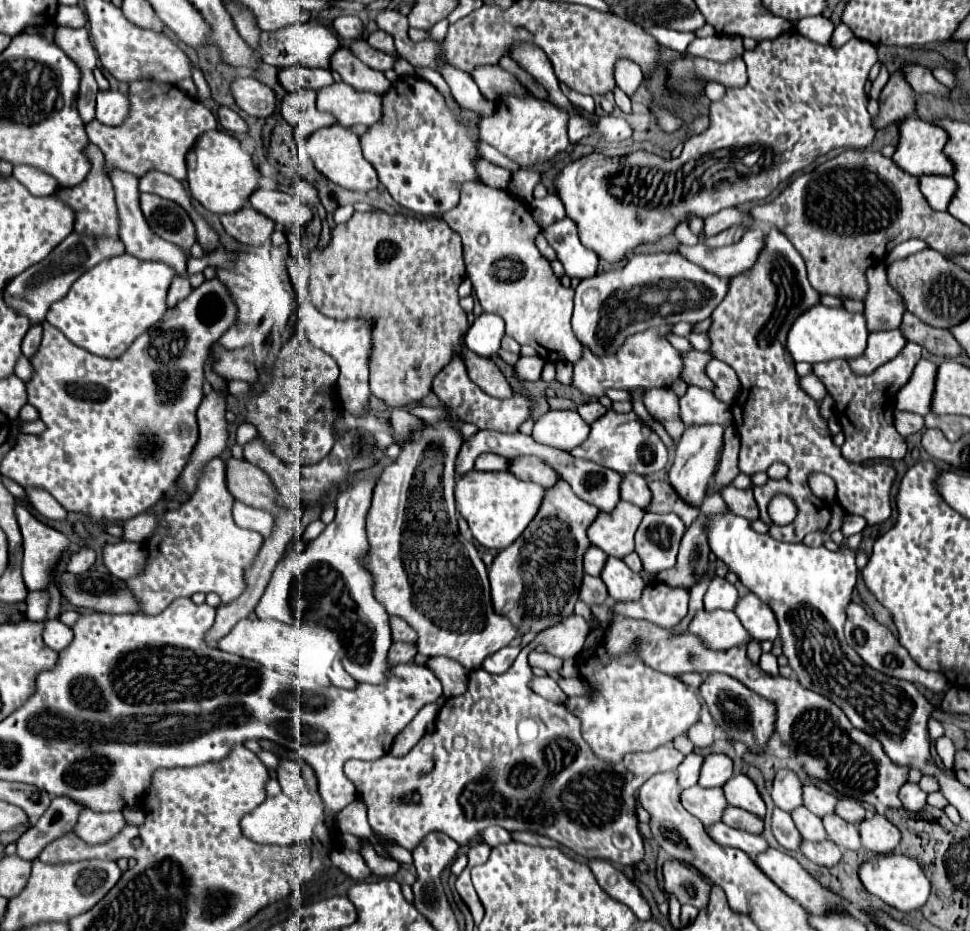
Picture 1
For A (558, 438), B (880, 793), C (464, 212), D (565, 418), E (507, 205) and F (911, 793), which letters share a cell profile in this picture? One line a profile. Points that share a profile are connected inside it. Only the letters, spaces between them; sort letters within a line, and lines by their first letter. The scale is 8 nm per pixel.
A D
B
C E
F

